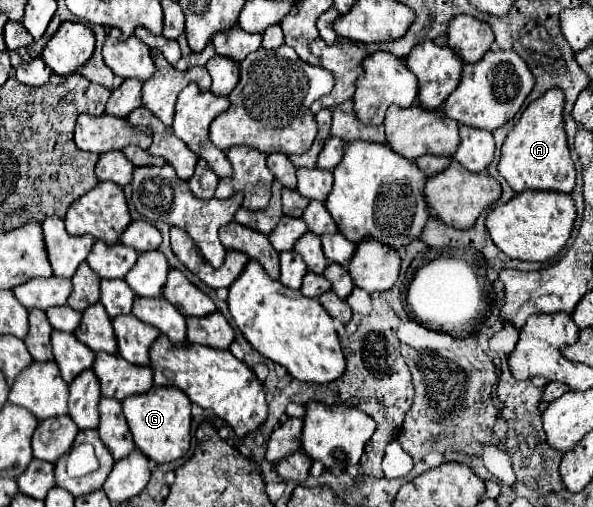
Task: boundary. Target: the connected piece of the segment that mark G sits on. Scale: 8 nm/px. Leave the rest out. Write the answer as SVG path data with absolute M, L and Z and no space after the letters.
M153 387L147 395L131 395L123 401L123 413L135 445L155 463L171 463L191 447L191 401L175 387Z

